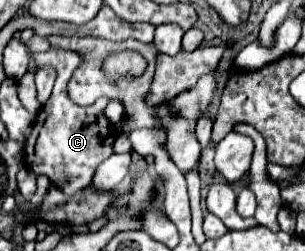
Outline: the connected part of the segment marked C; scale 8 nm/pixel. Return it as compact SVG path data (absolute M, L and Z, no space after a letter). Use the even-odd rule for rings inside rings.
M52 47L46 52L34 53L33 64L35 66L36 62L38 65L54 65L58 69L58 75L48 103L42 107L42 113L46 117L40 125L40 131L38 131L38 137L32 149L34 153L26 155L26 159L28 159L30 169L36 175L46 175L54 185L64 189L64 193L72 195L78 189L84 189L86 185L90 185L96 167L112 155L112 149L100 143L100 133L94 127L98 117L106 109L106 101L96 101L94 105L88 105L88 107L80 107L72 103L68 95L68 81L72 79L74 71L82 65L82 59L78 53Z

